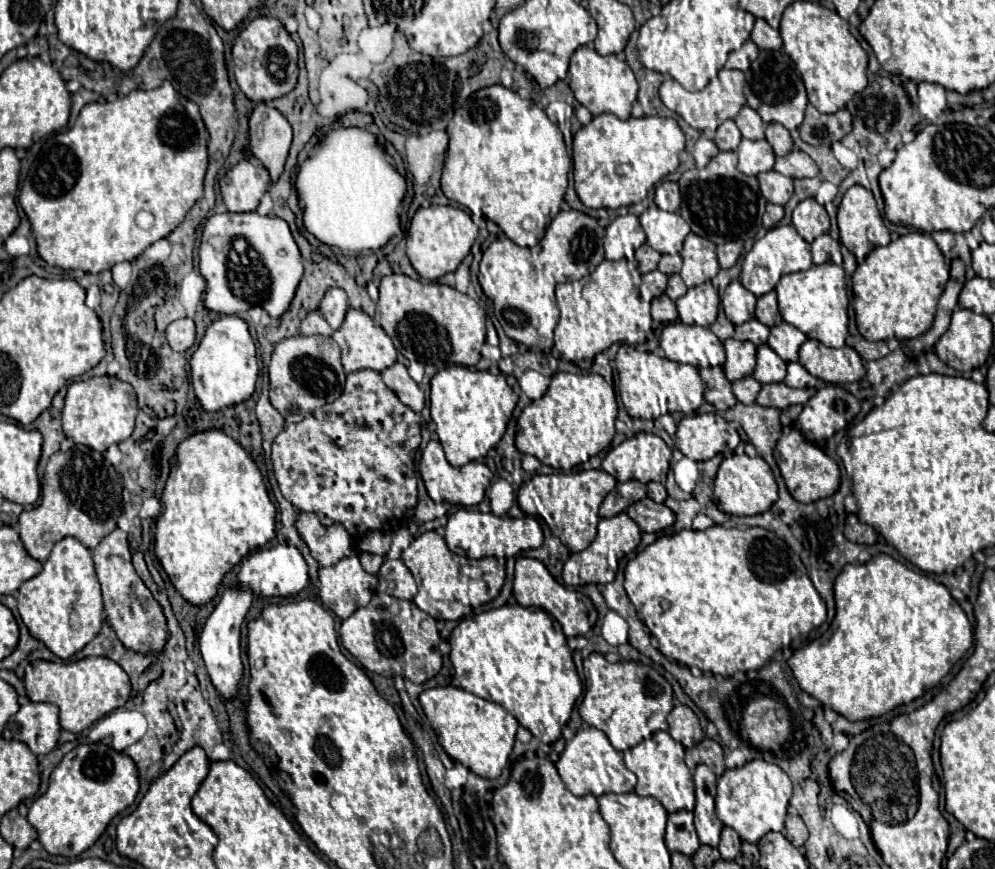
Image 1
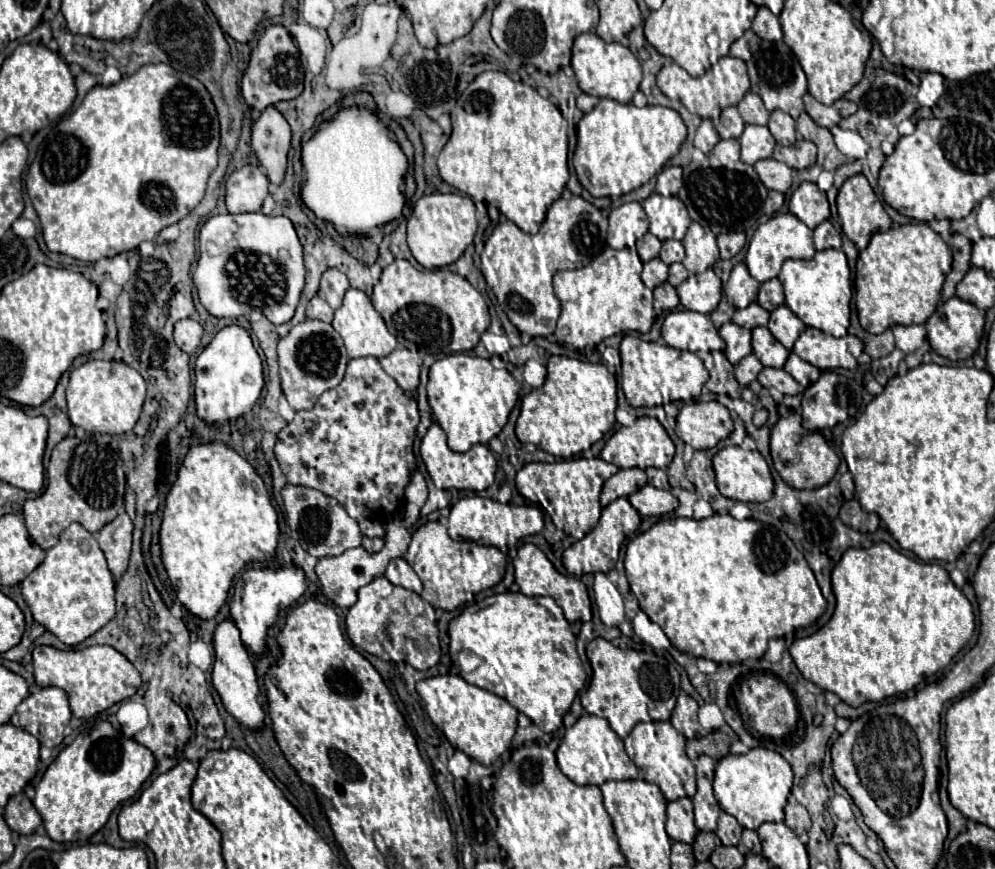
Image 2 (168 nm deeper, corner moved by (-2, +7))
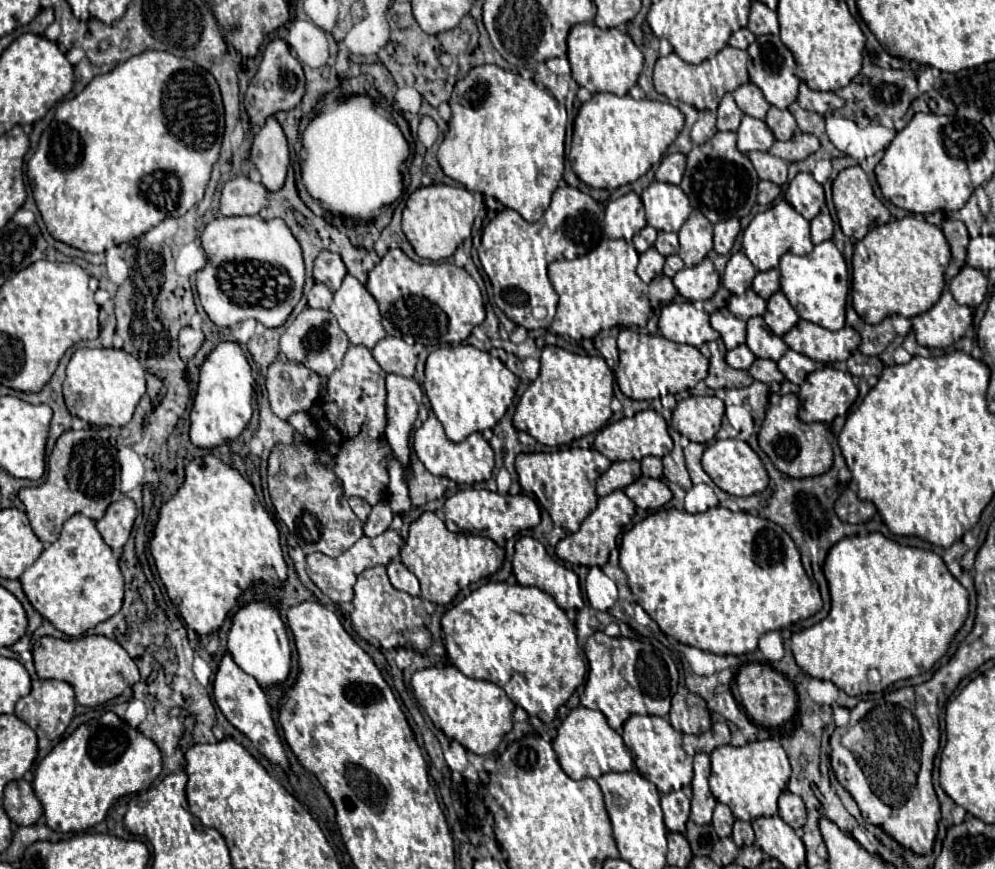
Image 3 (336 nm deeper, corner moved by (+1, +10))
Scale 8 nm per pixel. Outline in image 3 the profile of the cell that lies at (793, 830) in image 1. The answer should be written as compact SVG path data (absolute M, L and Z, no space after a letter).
M785 790L779 798L779 816L793 828L793 830L799 830L805 826L807 822L807 810L805 810L805 804L799 796L791 794L789 790Z

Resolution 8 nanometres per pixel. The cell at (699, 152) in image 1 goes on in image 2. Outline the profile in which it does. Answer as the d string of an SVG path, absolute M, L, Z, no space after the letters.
M702 119L700 127L698 127L698 131L696 131L696 137L694 137L694 147L698 147L698 149L704 151L704 153L710 153L712 147L714 147L718 141L720 141L720 137L718 137L712 121L710 121L710 119Z

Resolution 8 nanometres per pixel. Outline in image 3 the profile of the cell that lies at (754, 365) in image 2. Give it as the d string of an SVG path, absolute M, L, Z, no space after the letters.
M737 346L737 350L727 352L727 364L737 370L749 370L749 366L755 362L753 352L747 346Z

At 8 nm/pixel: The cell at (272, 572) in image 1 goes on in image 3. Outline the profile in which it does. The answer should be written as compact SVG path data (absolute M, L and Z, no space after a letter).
M251 600L241 606L229 628L229 652L239 668L251 674L261 686L271 686L283 682L291 668L291 648L285 634L285 624L279 618L279 602L273 600Z

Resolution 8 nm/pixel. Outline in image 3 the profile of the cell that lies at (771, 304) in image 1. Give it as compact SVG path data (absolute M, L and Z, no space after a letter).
M771 270L771 272L759 272L753 280L753 290L763 298L769 300L775 292L781 290L779 286L779 272Z

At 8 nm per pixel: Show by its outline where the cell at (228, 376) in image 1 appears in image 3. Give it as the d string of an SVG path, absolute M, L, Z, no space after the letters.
M237 342L217 344L201 364L199 372L199 386L191 410L191 442L201 448L215 448L225 440L237 438L247 426L253 412L255 380L251 364Z

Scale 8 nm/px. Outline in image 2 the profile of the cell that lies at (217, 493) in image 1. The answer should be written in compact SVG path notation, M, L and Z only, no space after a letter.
M218 441L192 447L188 451L182 469L178 471L178 479L166 497L160 527L160 549L164 569L170 577L176 597L192 615L200 619L216 617L220 607L226 603L236 573L240 573L248 563L274 559L278 535L278 515L270 505L264 481L244 457Z

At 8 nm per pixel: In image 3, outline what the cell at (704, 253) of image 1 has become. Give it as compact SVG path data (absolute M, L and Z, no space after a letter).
M693 210L679 230L679 244L679 256L687 268L701 264L713 250L713 224L699 210Z

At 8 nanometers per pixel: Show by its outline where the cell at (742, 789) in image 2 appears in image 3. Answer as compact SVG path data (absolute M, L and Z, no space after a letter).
M775 740L747 742L741 748L727 744L711 752L711 792L717 802L731 808L735 818L745 822L753 822L763 816L777 816L777 798L787 788L789 776L789 758L783 746Z

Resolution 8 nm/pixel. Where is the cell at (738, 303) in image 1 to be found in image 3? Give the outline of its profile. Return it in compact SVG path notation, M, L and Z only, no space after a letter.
M737 252L727 262L727 270L725 270L725 276L723 276L723 286L731 294L741 296L751 288L751 282L755 278L755 274L757 274L757 270L749 262L749 258L743 252Z

